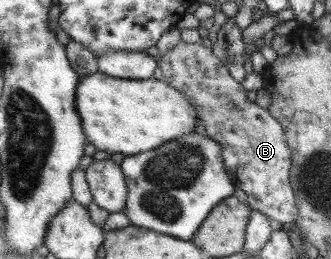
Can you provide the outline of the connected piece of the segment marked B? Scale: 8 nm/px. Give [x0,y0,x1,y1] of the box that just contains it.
[160,41,300,227]

